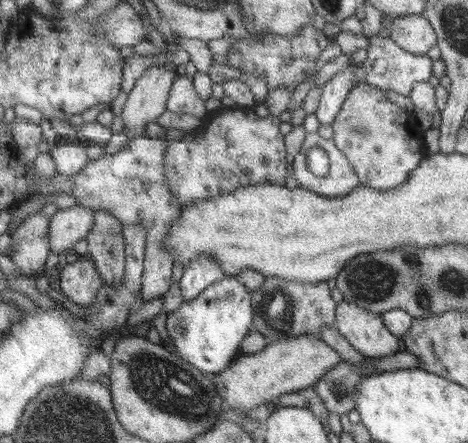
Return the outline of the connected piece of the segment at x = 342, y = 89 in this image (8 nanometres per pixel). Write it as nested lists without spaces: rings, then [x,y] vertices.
[[[350,59],[349,67],[338,71],[331,80],[320,86],[322,95],[315,115],[320,124],[332,124],[348,93],[354,88],[354,70],[356,63]]]

